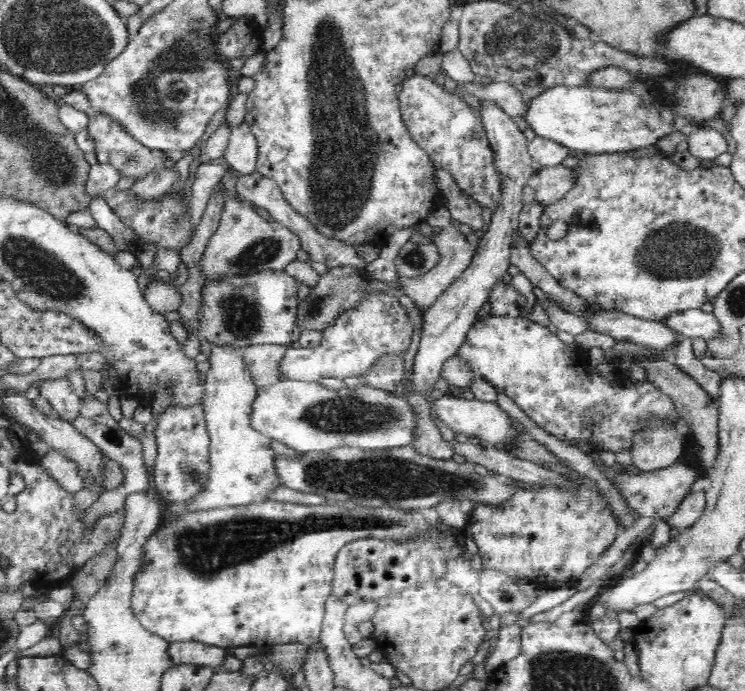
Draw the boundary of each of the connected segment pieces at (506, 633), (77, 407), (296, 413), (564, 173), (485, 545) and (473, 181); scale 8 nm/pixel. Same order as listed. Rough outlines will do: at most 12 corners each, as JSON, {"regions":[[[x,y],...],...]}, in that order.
{"regions":[[[523,626],[497,627],[498,641],[484,660],[488,673],[516,658]],[[68,378],[40,381],[38,394],[73,424],[82,401]],[[259,387],[251,424],[299,451],[412,445],[405,396]],[[562,164],[538,168],[534,202],[543,210],[574,187]],[[592,480],[472,522],[484,568],[575,587],[619,533]],[[415,73],[406,130],[464,194],[494,214],[501,172],[478,111]]]}

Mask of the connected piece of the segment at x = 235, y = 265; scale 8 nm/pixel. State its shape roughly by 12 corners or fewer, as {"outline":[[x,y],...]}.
{"outline":[[237,170],[220,180],[219,228],[202,278],[284,270],[300,237],[240,202]]}

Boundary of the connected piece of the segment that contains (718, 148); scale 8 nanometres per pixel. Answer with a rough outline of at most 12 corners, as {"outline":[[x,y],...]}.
{"outline":[[697,127],[687,138],[689,152],[714,161],[728,142],[714,128]]}

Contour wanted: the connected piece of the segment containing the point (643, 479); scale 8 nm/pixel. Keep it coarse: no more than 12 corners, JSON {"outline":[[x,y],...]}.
{"outline":[[618,469],[617,488],[639,516],[664,521],[704,470],[656,472]]}

